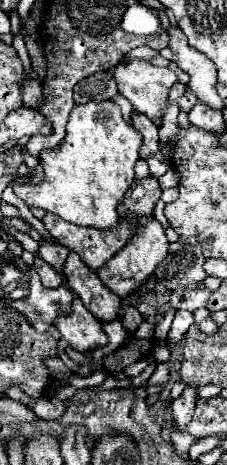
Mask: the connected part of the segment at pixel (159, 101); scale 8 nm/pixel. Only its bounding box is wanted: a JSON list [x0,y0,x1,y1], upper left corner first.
[113,58,177,124]

